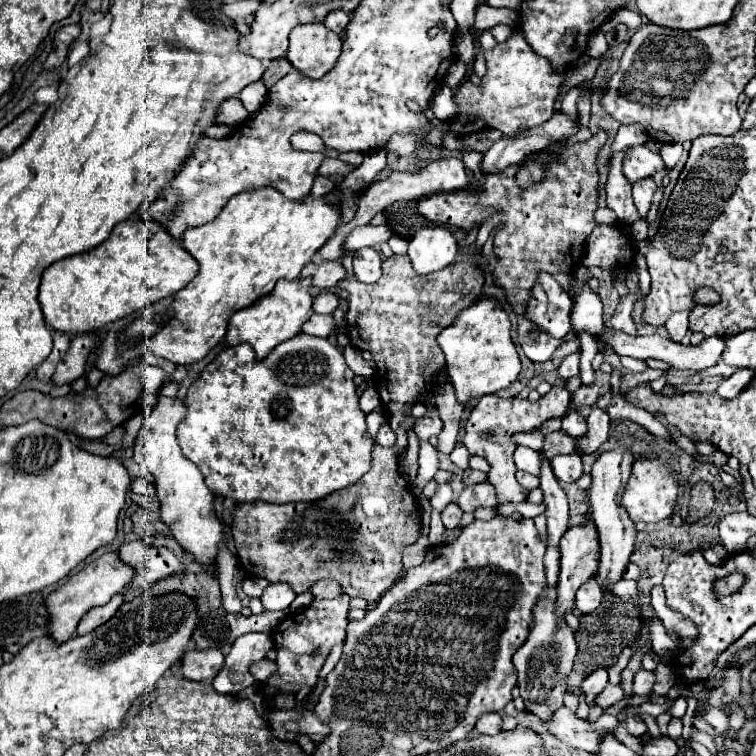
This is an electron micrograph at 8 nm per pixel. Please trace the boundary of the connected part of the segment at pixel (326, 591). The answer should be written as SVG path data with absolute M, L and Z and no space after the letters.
M317 581L315 585L311 585L309 593L315 597L315 601L321 601L321 599L333 599L341 593L341 585L335 583L335 581Z

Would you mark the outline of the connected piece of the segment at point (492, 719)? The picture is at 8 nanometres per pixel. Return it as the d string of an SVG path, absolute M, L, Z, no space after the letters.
M487 713L487 715L483 715L483 717L477 721L475 731L487 733L487 735L495 735L495 733L503 731L503 729L501 729L501 723L503 723L503 719L501 719L499 713Z

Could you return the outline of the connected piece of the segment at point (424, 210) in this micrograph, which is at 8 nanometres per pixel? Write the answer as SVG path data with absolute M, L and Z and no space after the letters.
M591 137L587 143L575 143L573 147L563 147L559 157L551 161L551 165L545 171L545 179L533 187L521 189L515 183L515 171L517 165L505 169L503 173L497 175L485 175L485 185L483 191L475 195L473 189L457 191L457 193L443 193L443 195L429 195L419 201L419 213L427 217L433 223L447 223L453 227L463 227L469 231L475 223L483 223L491 213L501 211L503 213L503 227L495 235L495 255L499 257L499 263L493 271L495 283L507 291L507 299L513 305L513 309L521 315L529 297L529 289L533 287L537 273L539 271L549 271L565 291L569 289L569 277L575 271L575 267L581 263L583 251L585 251L585 239L587 235L595 229L595 219L593 213L597 209L597 165L595 157L599 153L599 145L595 137Z

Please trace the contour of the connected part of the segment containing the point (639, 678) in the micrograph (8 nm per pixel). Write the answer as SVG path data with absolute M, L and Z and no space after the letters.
M639 670L634 679L633 694L644 696L652 693L655 683L655 674L653 671Z

